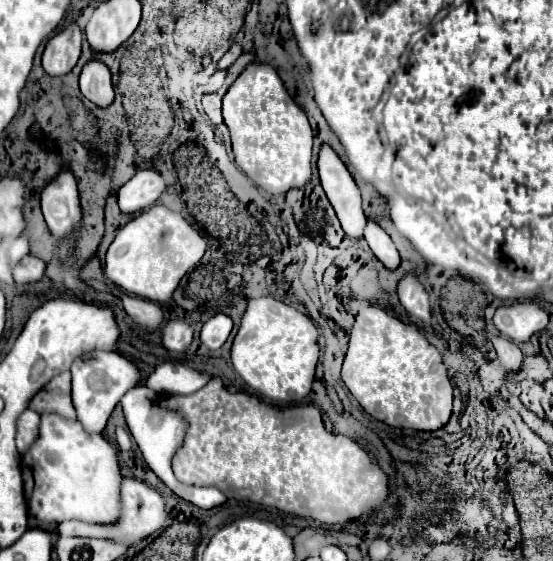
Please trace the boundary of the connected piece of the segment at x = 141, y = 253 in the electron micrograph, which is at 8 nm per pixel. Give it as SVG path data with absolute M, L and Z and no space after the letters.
M154 205L142 211L142 215L134 217L116 235L106 253L106 277L122 287L128 295L164 303L172 297L180 279L196 267L196 263L206 253L206 247L206 237L194 229L190 221L164 205Z

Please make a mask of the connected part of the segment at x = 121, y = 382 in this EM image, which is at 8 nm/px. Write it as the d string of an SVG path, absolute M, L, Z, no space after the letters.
M90 351L72 363L72 401L88 433L102 433L118 401L130 389L142 385L142 371L124 355L112 351Z

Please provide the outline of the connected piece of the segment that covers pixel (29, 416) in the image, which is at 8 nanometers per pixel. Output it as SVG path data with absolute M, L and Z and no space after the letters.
M26 409L26 411L20 413L20 417L16 421L16 447L18 447L18 453L20 455L36 439L38 427L40 427L40 415L36 411Z

